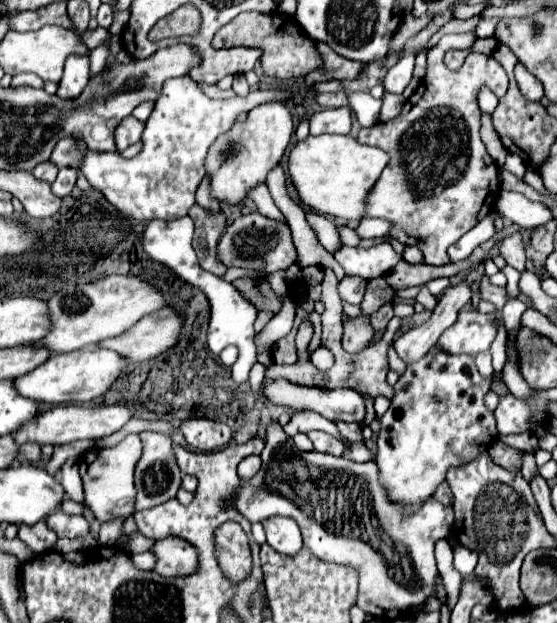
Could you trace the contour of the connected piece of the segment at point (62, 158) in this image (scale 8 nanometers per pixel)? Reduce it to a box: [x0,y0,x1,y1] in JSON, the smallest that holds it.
[51,138,83,168]

